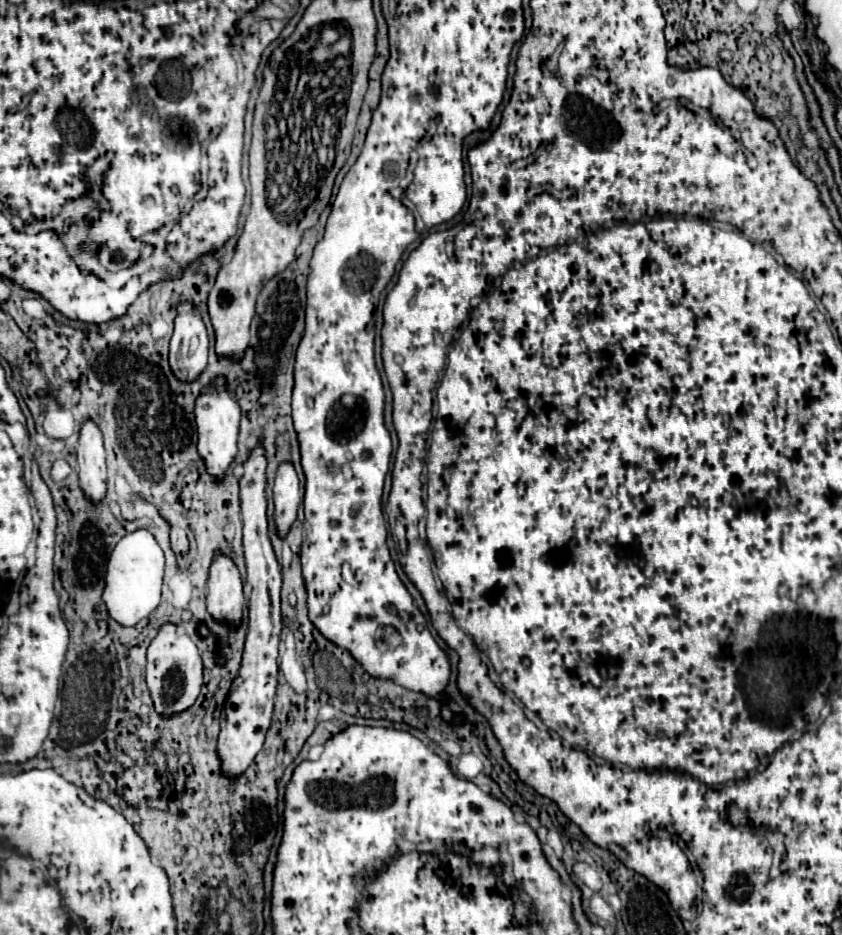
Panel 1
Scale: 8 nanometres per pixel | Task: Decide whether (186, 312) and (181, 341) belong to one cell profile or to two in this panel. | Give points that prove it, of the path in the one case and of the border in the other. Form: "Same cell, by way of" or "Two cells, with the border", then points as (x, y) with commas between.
Same cell, by way of (186, 329)

